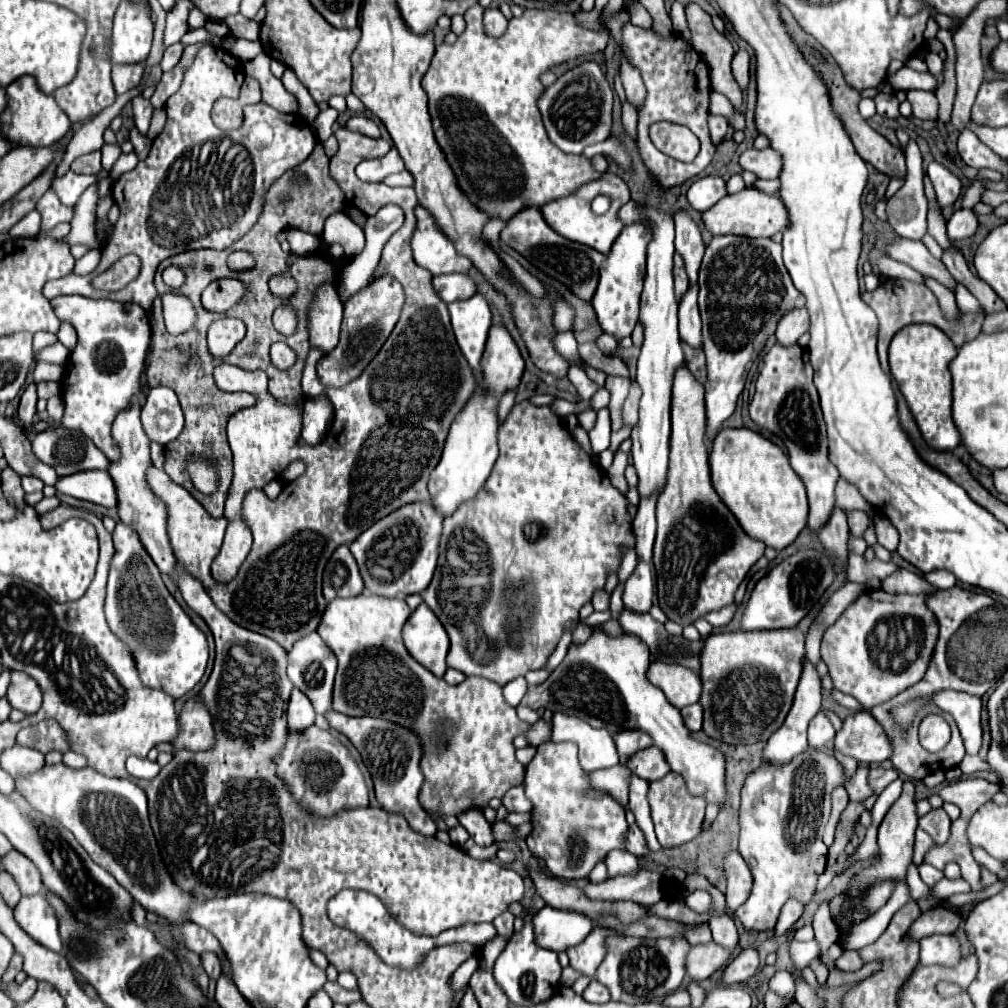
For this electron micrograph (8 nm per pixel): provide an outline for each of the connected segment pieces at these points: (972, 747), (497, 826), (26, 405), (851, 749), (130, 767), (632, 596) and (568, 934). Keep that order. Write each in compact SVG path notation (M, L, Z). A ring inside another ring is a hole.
M941 691L941 693L933 693L929 703L939 707L941 711L953 715L953 719L961 731L965 751L969 755L977 755L981 749L981 743L983 743L983 729L981 729L983 701L981 701L981 697L961 693L961 691Z
M497 821L497 823L493 823L491 831L493 831L495 841L509 841L509 839L511 839L511 833L513 833L513 827L511 827L509 823Z
M31 383L23 391L21 403L19 403L19 417L21 417L27 431L31 431L31 423L35 417L35 405L37 405L37 393L35 393L35 383Z
M869 711L849 713L843 719L843 727L835 735L833 749L857 759L861 765L881 763L889 759L891 753L883 727L873 719Z
M131 755L126 761L126 769L133 777L143 777L143 779L153 779L161 767L155 761L149 761L147 757L137 757Z
M639 561L637 569L625 583L625 593L623 593L625 609L633 613L649 613L649 609L653 607L653 595L655 591L653 591L651 569L649 565L643 565L643 561Z
M545 905L533 917L533 925L535 925L537 945L561 953L581 943L589 935L589 931L595 927L595 921L577 911L555 909Z

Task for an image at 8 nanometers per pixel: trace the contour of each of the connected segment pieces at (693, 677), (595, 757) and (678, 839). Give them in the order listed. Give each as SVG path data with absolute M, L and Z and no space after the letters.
M661 661L649 665L649 681L661 687L669 703L677 709L697 703L703 689L701 677L695 671L681 665L661 665Z
M563 713L553 715L551 741L573 741L579 747L579 763L587 773L607 769L619 763L619 755L613 737L605 729L593 729L577 717L565 717Z
M669 773L657 783L649 783L649 805L651 805L651 817L655 823L657 839L663 847L677 847L691 839L695 839L701 833L701 823L705 815L705 801L699 797L689 797L685 793L685 783L677 773Z

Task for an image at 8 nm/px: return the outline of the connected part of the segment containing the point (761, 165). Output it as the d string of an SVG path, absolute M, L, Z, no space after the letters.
M751 147L741 155L739 165L745 171L755 173L759 179L777 179L777 175L781 173L783 159L781 159L781 153L775 151L773 147L767 147L767 149Z

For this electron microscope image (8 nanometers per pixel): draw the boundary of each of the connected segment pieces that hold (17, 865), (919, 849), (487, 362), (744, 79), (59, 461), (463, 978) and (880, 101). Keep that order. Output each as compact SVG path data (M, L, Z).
M11 851L3 857L3 869L11 873L23 895L35 895L43 891L39 869L19 851Z
M917 829L915 833L915 855L913 855L913 863L921 865L923 857L935 847L935 841L931 839L931 835L927 835L923 829Z
M491 307L491 313L493 325L489 329L481 367L485 367L485 385L489 385L489 389L497 389L497 393L505 393L507 389L515 389L519 385L525 361L511 333L503 325L497 307Z
M739 49L739 51L735 53L735 57L733 57L731 67L733 67L733 77L737 79L739 87L745 89L747 83L749 83L749 67L751 67L751 57L749 57L749 53L747 53L745 49Z
M51 427L33 437L33 453L47 465L51 465L57 475L73 475L89 469L109 469L109 459L89 441L81 431L71 431L65 427Z
M469 957L457 971L455 971L455 975L453 975L453 989L463 989L465 985L467 985L467 981L469 981L469 977L473 975L473 969L477 969L477 965L479 965L479 959L477 957Z
M879 93L875 99L877 105L877 113L881 117L899 117L899 101L895 95L887 95L887 93Z

